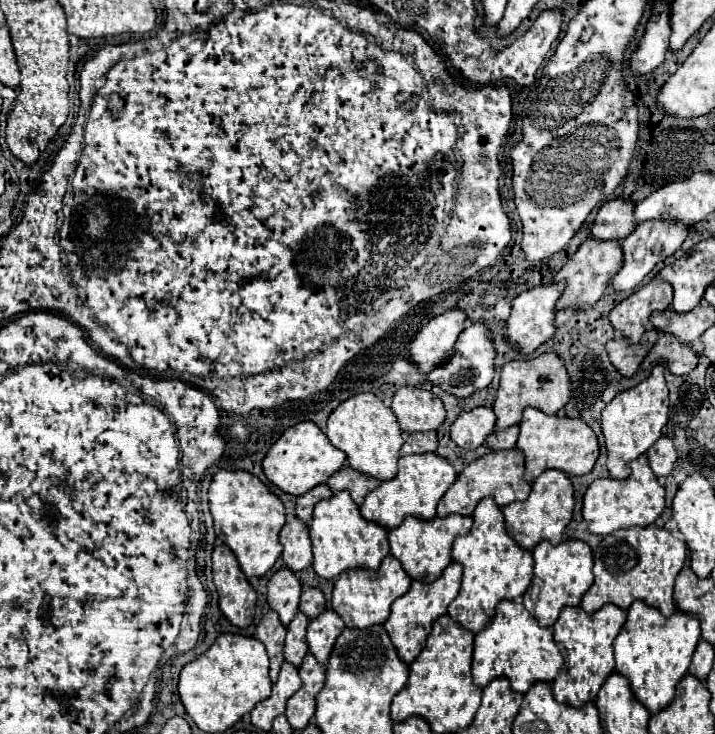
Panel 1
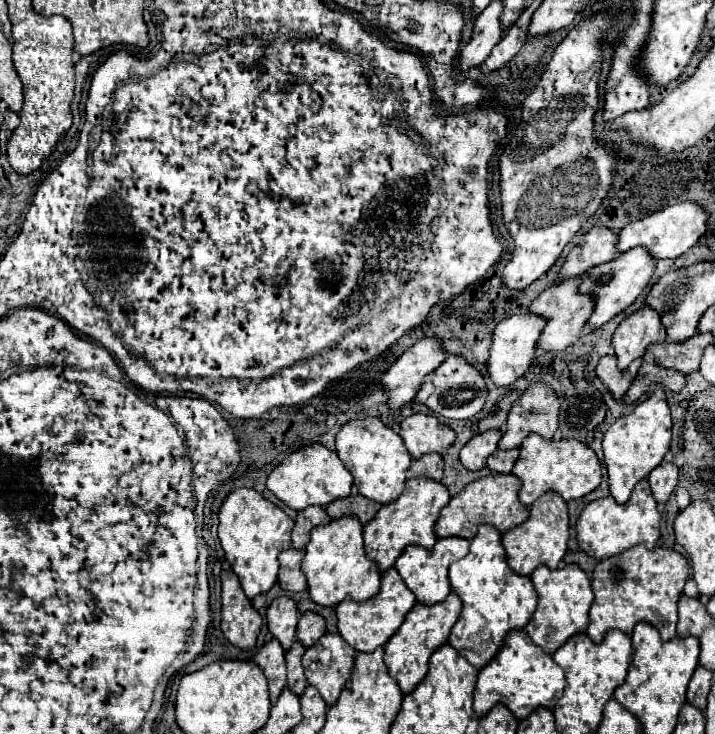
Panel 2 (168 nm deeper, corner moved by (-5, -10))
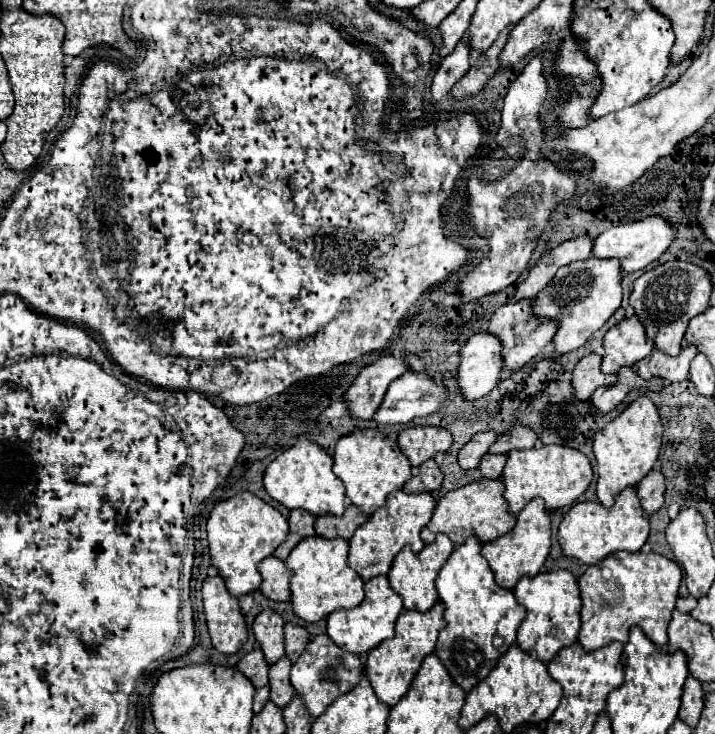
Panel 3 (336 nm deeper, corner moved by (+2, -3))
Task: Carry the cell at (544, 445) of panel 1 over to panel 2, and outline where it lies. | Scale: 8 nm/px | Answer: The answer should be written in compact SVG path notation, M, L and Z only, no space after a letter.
M529 434L525 438L521 444L519 460L511 472L523 480L519 500L525 506L531 506L541 494L549 490L559 492L565 500L573 500L589 494L601 484L601 462L591 448L575 440L545 440L539 438L539 434Z

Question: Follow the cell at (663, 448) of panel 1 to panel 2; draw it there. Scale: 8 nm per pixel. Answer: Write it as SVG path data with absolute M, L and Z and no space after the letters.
M661 462L655 470L651 470L649 482L651 482L651 490L653 490L655 500L667 502L679 482L679 468L673 462Z

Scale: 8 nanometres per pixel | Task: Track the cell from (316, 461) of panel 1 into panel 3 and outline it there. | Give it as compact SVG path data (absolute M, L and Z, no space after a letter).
M300 441L268 465L264 473L264 489L286 509L304 509L314 517L328 513L340 517L346 509L346 495L344 485L332 471L332 463L332 457L322 447L310 441Z

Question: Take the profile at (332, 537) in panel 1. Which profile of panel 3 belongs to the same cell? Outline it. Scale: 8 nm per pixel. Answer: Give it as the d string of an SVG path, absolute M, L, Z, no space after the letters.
M306 537L302 543L298 543L298 547L288 555L286 559L286 567L288 571L292 571L290 577L290 603L292 603L292 611L298 619L306 621L306 623L316 623L322 617L328 617L330 613L338 611L338 609L354 609L356 605L362 603L364 599L364 583L362 579L356 575L356 571L352 571L348 567L348 541L344 539L324 539L324 537Z

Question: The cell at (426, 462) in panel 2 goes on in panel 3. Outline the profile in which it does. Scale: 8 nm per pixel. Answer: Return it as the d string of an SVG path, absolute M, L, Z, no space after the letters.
M428 459L418 467L414 477L404 485L404 493L432 493L438 491L442 483L442 473L434 459Z

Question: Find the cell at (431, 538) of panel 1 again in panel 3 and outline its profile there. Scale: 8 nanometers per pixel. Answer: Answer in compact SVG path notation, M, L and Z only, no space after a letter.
M438 535L436 541L426 545L418 555L414 555L410 551L410 547L404 547L404 551L400 551L400 555L396 555L392 569L388 571L388 581L390 581L390 587L402 597L404 609L410 609L410 611L414 609L414 611L424 613L438 603L438 593L436 593L434 581L436 581L436 575L442 569L442 565L448 561L452 549L454 549L452 541L446 535Z

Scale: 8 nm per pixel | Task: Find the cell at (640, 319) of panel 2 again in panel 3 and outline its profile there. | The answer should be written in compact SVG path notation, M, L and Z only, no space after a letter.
M632 315L606 333L600 369L604 373L618 373L622 367L634 367L634 363L648 357L652 351L652 339L648 339L642 323Z

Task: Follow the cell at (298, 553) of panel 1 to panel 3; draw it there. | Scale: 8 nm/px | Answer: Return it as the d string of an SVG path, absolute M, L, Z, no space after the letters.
M266 557L260 563L262 585L260 591L270 601L288 601L290 599L290 573L286 563L276 557Z

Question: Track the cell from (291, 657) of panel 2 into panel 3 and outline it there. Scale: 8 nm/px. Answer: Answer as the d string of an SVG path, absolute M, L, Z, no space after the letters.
M286 655L270 667L270 701L280 709L284 709L294 697L294 687L290 683L290 667L292 663Z

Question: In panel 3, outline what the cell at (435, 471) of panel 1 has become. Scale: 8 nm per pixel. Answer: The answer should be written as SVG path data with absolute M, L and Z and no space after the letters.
M394 491L392 495L388 495L386 505L380 507L362 527L358 527L356 535L350 539L348 565L360 575L362 581L370 581L372 577L386 575L398 551L402 551L406 545L410 545L410 549L418 553L424 547L420 531L430 521L434 505L436 501L430 493L408 495L404 491Z

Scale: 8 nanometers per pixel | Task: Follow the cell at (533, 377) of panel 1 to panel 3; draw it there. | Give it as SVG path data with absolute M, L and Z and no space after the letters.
M514 425L506 435L498 437L498 441L490 447L490 453L508 455L514 449L532 449L536 441L538 441L538 437L532 429L522 427L522 425Z

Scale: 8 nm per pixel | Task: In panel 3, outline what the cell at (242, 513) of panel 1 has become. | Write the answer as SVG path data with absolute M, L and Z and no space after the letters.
M244 491L228 501L220 501L210 511L210 517L206 521L206 533L212 565L224 579L230 595L240 597L260 587L262 577L256 567L262 559L270 557L280 543L284 543L288 535L288 521L272 505Z

